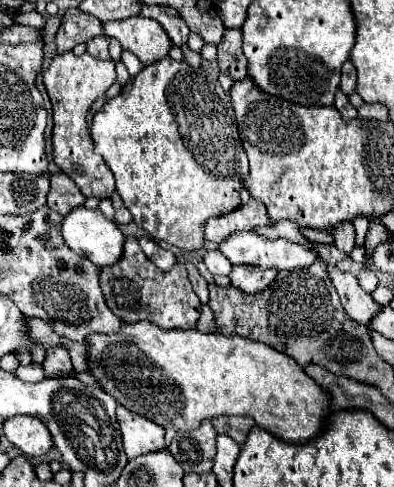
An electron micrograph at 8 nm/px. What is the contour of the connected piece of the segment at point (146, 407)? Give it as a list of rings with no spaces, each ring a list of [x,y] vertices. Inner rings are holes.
[[[123,322],[123,330],[119,330],[119,334],[91,334],[91,338],[87,338],[87,354],[89,374],[97,378],[99,388],[111,394],[117,404],[163,428],[195,430],[203,420],[233,414],[251,416],[259,428],[285,442],[307,442],[319,434],[327,414],[329,396],[303,372],[299,364],[295,364],[293,358],[239,334],[203,334],[199,330],[165,330],[151,322]]]

